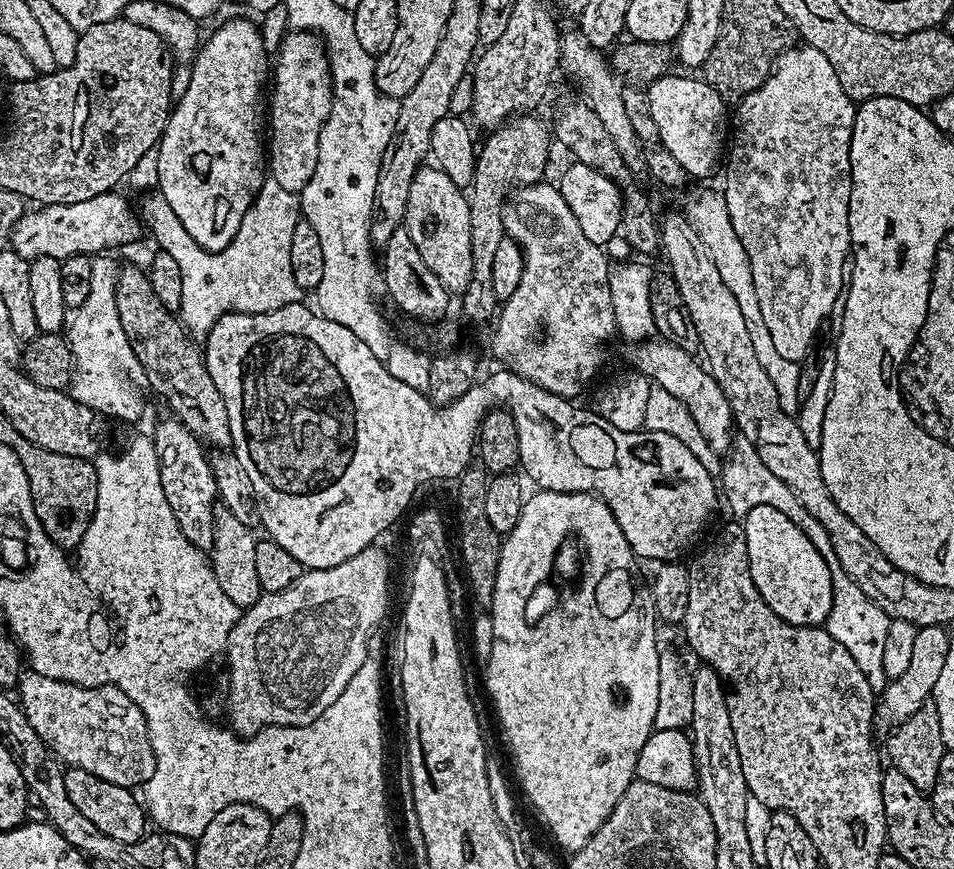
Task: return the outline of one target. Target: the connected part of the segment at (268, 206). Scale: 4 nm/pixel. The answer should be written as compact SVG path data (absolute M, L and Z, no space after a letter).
M271 178L265 179L263 188L258 190L254 203L242 218L238 234L225 246L223 252L207 252L206 249L199 248L194 238L186 234L186 226L178 222L178 214L170 210L170 202L166 202L160 191L152 190L145 196L148 197L138 204L143 223L147 231L148 228L152 231L157 244L155 247L161 252L170 254L170 258L178 262L178 270L182 270L182 302L178 316L193 337L207 337L214 322L218 322L218 318L222 318L227 312L262 314L270 310L278 310L287 304L295 304L301 299L302 290L298 282L294 282L294 274L288 269L288 243L290 238L294 238L294 226L302 218L297 193L282 190L278 182L274 182Z

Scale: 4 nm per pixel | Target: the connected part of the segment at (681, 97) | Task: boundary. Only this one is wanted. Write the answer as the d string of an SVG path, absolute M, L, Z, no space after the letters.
M676 75L658 78L647 88L648 109L658 126L660 144L674 154L678 166L686 170L689 177L708 176L715 170L716 163L717 168L721 163L730 112L724 109L726 101L703 78L691 80L688 76Z

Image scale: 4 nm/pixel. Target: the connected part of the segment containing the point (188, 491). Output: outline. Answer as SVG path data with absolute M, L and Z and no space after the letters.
M175 418L156 425L150 439L155 446L155 453L158 454L162 490L170 510L174 513L175 521L178 522L178 528L195 548L203 552L211 551L218 494L211 461L203 443Z

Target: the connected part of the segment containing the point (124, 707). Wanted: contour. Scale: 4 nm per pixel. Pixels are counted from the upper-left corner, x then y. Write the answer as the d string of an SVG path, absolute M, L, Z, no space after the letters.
M31 670L25 671L18 681L18 689L20 688L20 696L18 695L18 703L23 710L30 726L38 732L39 738L48 747L49 751L56 757L57 760L68 768L81 768L90 774L94 774L98 778L102 778L106 782L114 782L114 786L122 786L123 788L139 789L139 784L147 785L151 781L152 775L158 770L157 757L152 754L152 743L148 740L148 727L146 726L146 718L142 714L140 707L130 699L126 693L120 688L116 688L113 684L103 684L97 688L87 688L86 686L78 686L70 682L62 682L54 678L46 678L42 674Z

